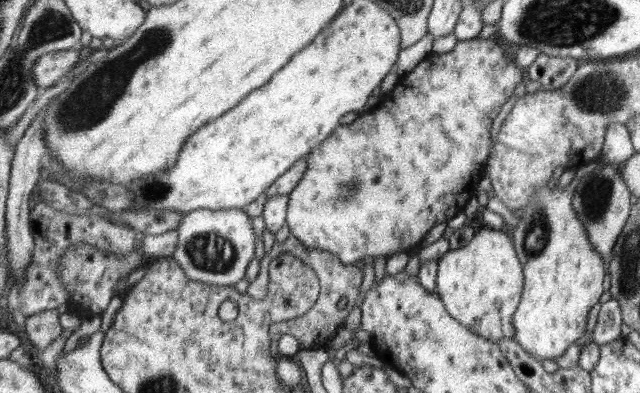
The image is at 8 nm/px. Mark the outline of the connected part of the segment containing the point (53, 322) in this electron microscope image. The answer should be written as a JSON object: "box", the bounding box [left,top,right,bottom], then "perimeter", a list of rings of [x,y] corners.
{"box":[27,310,61,353],"perimeter":[[[47,310],[27,316],[27,335],[29,341],[41,353],[61,335],[61,323],[57,310]]]}

